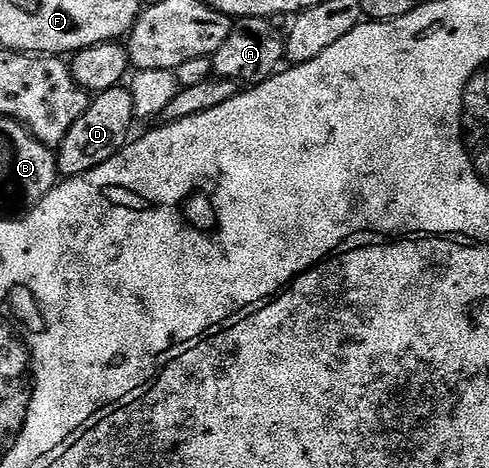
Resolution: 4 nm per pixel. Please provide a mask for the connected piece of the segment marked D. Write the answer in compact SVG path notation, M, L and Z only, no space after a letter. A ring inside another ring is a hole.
M125 87L97 93L87 103L84 114L72 122L72 130L64 138L64 142L56 150L59 173L63 177L79 176L112 158L120 149L125 148L130 127L136 124L133 110L133 94ZM127 135L127 136L126 136Z

